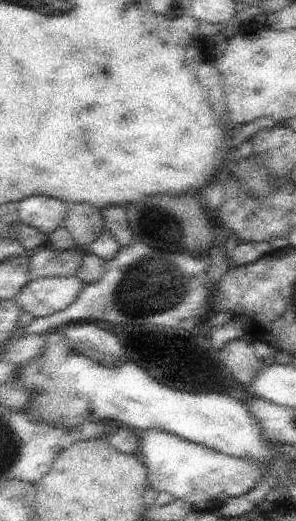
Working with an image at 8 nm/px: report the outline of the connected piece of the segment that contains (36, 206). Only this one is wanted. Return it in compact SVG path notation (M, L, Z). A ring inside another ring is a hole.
M31 195L19 205L22 224L33 225L50 235L64 221L69 203L47 195Z

